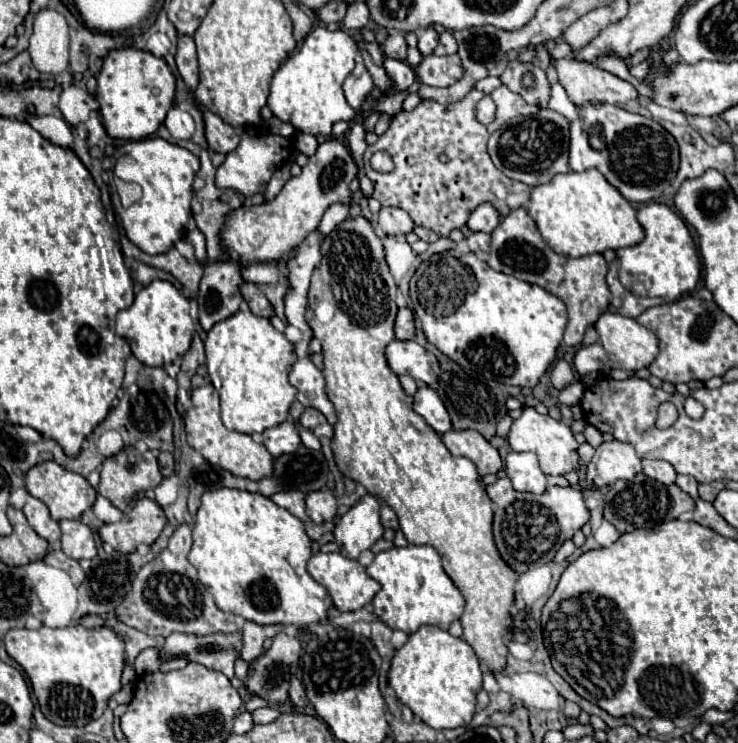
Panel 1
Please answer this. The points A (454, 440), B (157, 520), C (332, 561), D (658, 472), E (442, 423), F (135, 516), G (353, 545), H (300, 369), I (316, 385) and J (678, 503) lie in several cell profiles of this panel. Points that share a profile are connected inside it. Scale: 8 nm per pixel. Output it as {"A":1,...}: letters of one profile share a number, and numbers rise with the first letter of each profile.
{"A":1,"B":2,"C":3,"D":4,"E":5,"F":2,"G":6,"H":7,"I":7,"J":8}

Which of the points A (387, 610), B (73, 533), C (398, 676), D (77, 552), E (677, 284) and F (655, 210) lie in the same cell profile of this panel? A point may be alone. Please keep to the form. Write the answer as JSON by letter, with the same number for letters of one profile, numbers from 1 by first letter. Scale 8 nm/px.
{"A":1,"B":2,"C":3,"D":2,"E":4,"F":4}

